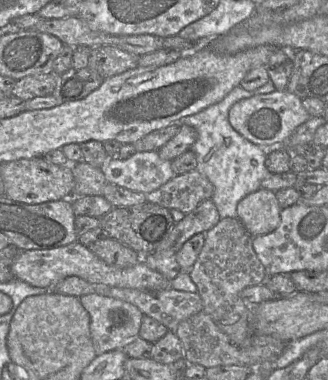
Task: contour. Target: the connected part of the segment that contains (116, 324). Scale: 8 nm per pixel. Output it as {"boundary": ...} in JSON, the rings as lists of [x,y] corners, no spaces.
{"boundary":[[[95,292],[79,300],[90,317],[90,335],[97,355],[123,349],[139,337],[143,313],[133,304]]]}

